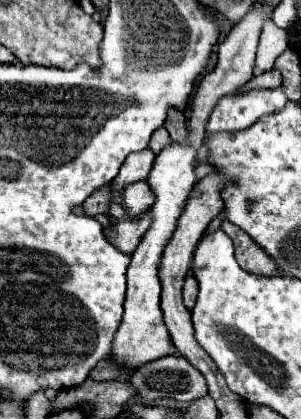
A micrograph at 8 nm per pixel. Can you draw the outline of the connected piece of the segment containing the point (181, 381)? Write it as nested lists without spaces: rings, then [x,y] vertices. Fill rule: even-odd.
[[[165,355],[157,361],[149,361],[141,367],[137,367],[131,377],[129,383],[133,383],[133,389],[141,395],[141,399],[145,401],[159,401],[159,399],[173,399],[179,403],[191,403],[197,401],[201,397],[207,395],[207,383],[205,377],[187,363],[185,357],[181,355]]]

